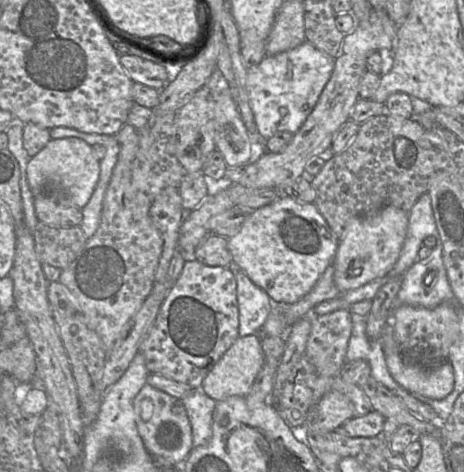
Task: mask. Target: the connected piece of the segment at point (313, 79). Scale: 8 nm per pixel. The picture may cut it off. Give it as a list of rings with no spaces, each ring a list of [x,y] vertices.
[[[311,42],[275,54],[266,55],[256,66],[247,69],[247,92],[257,130],[262,137],[253,140],[253,152],[266,152],[265,140],[277,132],[296,133],[305,122],[329,81],[335,58],[319,50]]]

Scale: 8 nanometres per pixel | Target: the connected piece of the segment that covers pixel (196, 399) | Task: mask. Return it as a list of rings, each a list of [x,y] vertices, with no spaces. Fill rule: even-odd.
[[[193,390],[182,401],[192,429],[193,447],[206,444],[212,435],[212,417],[216,401],[201,390]]]

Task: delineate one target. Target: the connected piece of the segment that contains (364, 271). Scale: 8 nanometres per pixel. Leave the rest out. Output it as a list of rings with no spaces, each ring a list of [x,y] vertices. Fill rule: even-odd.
[[[388,205],[373,215],[352,220],[346,226],[333,265],[334,283],[341,293],[381,278],[393,269],[405,241],[408,220],[408,213]]]

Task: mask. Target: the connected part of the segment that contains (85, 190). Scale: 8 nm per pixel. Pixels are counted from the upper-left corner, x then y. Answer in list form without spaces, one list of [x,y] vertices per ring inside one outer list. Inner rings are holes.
[[[65,137],[51,139],[41,151],[29,159],[26,175],[33,196],[41,194],[48,185],[54,184],[61,190],[68,204],[82,209],[91,198],[99,180],[100,163],[93,154],[92,146],[80,138]]]

